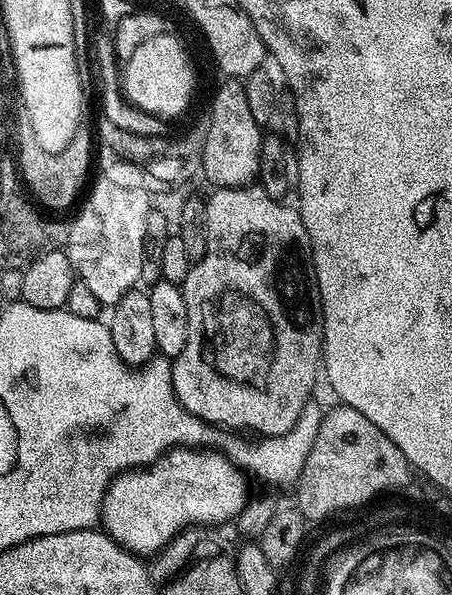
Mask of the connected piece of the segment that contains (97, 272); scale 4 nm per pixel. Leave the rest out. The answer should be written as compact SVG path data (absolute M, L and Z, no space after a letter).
M113 161L93 180L89 195L108 198L108 212L92 213L86 209L73 216L68 241L80 243L84 255L74 267L75 276L104 305L116 304L124 292L133 288L141 277L141 259L144 257L145 222L152 210L147 176L138 167L125 161Z

